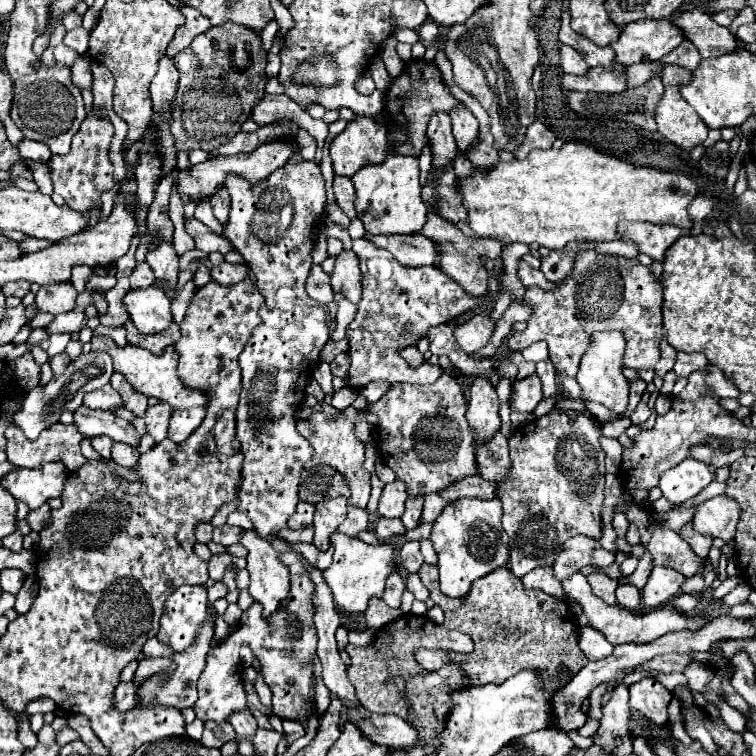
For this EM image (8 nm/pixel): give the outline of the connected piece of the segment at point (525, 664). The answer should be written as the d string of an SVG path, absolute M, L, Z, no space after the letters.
M422 564L418 574L420 574L420 580L424 582L424 586L430 590L430 598L434 600L434 604L438 604L444 610L444 616L446 616L444 628L458 630L458 632L472 636L474 652L464 656L458 664L460 664L460 668L464 668L468 672L468 676L472 678L474 684L480 684L480 686L482 684L502 684L506 678L518 674L520 670L532 670L538 672L546 680L544 682L546 688L553 690L559 682L557 675L561 667L566 666L571 673L577 674L587 664L588 658L582 654L582 650L578 646L578 638L580 638L578 618L572 612L570 604L562 598L548 596L542 590L524 588L520 578L516 578L508 568L498 568L498 570L490 572L488 576L476 580L472 584L472 590L466 596L468 598L466 604L460 598L448 598L440 592L436 566Z

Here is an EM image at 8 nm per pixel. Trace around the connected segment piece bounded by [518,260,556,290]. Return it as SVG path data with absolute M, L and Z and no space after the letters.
M518 260L518 278L520 278L520 282L528 288L528 286L540 286L540 288L554 288L556 284L554 282L548 282L546 278L544 278L544 274L538 270L538 268L530 268L524 260Z

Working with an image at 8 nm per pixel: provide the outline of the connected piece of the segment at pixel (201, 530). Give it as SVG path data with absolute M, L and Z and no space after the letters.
M200 522L195 529L195 537L200 544L208 544L212 540L213 527L206 522Z

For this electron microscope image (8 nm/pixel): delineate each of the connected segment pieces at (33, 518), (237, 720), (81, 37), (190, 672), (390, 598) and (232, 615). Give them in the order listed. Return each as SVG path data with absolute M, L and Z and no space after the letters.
M44 504L42 508L28 514L28 524L34 532L40 532L44 526L48 526L48 522L50 522L50 506L48 504Z
M242 708L242 712L232 712L228 722L234 726L238 738L246 738L246 740L252 740L252 734L258 728L256 720L254 720L254 716L252 716L252 712L248 708Z
M76 28L64 36L64 44L74 48L78 54L84 54L88 50L88 32L82 28Z
M208 616L204 620L204 624L200 624L198 632L196 632L196 640L192 646L188 646L184 652L176 652L172 656L172 660L178 664L176 672L174 674L154 674L152 678L148 678L140 690L138 690L138 696L142 700L142 704L152 704L152 702L160 702L160 704L166 704L166 706L174 706L178 710L182 708L190 708L194 706L198 694L196 694L196 682L204 670L204 664L206 664L206 654L210 650L210 644L212 644L212 638L214 638L214 618Z
M394 572L394 574L390 574L390 578L388 578L388 582L386 582L386 590L384 590L382 600L384 600L390 608L400 608L400 600L402 600L402 592L404 592L404 590L406 590L404 578L402 578L398 572Z
M229 604L228 608L223 614L224 621L230 626L236 626L242 615L242 610L237 604Z

